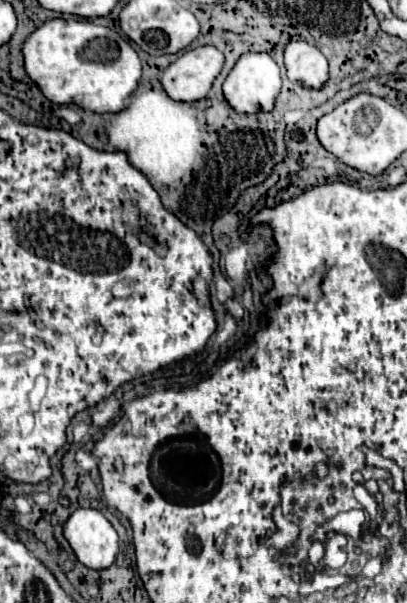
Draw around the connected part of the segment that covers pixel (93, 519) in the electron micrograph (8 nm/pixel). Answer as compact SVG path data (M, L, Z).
M76 509L64 523L64 537L88 569L106 569L118 553L118 535L96 509Z

